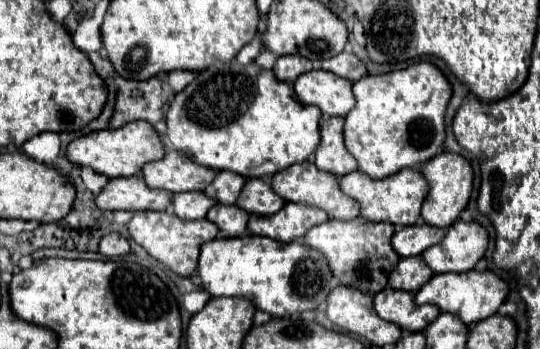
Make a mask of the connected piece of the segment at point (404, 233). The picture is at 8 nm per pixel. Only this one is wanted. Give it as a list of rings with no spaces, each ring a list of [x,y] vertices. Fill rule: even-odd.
[[[412,224],[396,230],[392,238],[392,246],[402,258],[418,256],[426,248],[438,244],[444,238],[444,234],[446,234],[444,228],[436,228],[430,224]]]

